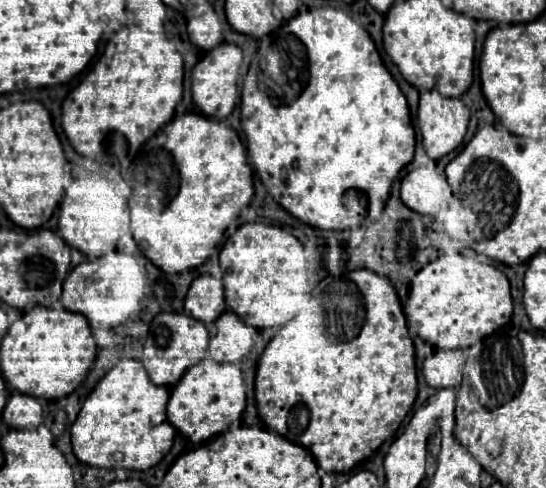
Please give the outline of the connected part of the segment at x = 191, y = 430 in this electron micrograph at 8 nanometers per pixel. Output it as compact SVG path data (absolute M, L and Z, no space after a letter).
M203 358L183 374L179 384L173 386L167 404L167 422L193 442L205 442L211 436L225 432L235 420L241 418L243 410L245 382L239 364L219 364Z

